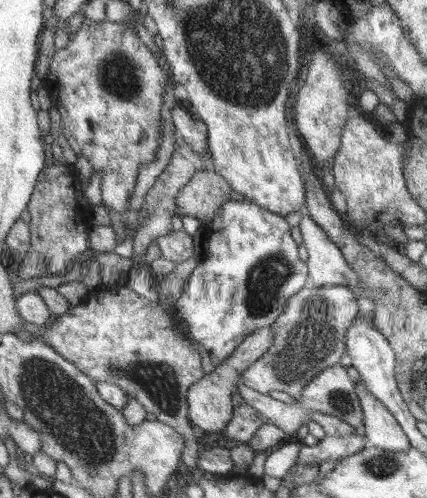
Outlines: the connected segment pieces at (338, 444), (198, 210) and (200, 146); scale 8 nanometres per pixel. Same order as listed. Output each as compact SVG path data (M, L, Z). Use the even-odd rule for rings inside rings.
M357 430L353 436L349 438L329 438L325 436L321 442L317 442L315 446L301 446L297 452L297 462L295 466L311 466L311 464L321 464L325 460L341 460L341 458L349 458L351 454L357 454L361 450L365 450L367 438L363 434L363 430Z
M195 172L175 198L175 214L179 218L193 216L203 230L213 222L221 206L229 202L229 192L231 184L215 172Z
M179 104L179 106L171 106L169 116L173 120L177 140L185 140L193 152L203 154L205 148L207 148L207 144L205 144L207 138L195 128L195 116L193 116L193 112L185 104Z

